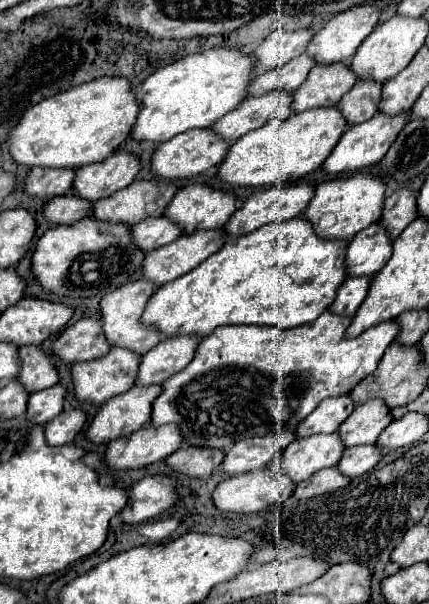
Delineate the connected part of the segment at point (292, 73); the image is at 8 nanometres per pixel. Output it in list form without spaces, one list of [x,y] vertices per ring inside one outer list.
[[[302,53],[294,61],[282,65],[282,67],[276,67],[264,75],[254,77],[248,95],[262,95],[272,89],[296,91],[306,81],[306,77],[314,65],[316,65],[316,59],[310,57],[308,53]]]

